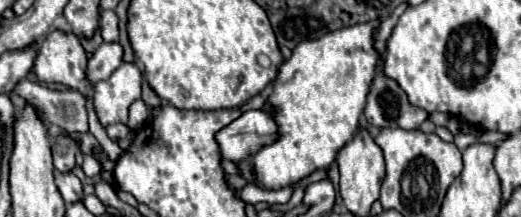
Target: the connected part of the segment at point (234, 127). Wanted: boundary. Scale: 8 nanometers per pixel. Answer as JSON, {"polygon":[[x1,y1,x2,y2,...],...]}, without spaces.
{"polygon":[[246,110,216,132,220,154,226,160,246,160,262,144,276,140,276,124,266,110]]}

